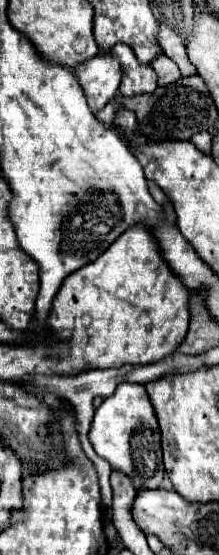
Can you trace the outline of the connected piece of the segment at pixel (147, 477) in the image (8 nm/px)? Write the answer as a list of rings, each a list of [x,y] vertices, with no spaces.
[[[130,382],[118,384],[114,394],[104,398],[104,402],[96,408],[88,438],[96,454],[104,458],[112,466],[112,470],[130,476],[138,492],[146,488],[160,488],[164,478],[160,430],[154,416],[154,408],[142,384],[130,384]]]

